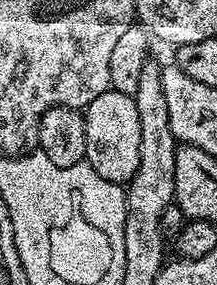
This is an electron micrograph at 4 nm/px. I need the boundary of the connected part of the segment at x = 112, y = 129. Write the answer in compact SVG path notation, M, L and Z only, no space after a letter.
M110 88L103 95L91 99L91 103L83 110L83 116L85 119L85 161L103 179L124 186L135 175L135 167L139 167L141 132L139 131L139 107L136 96L131 93L120 93Z

